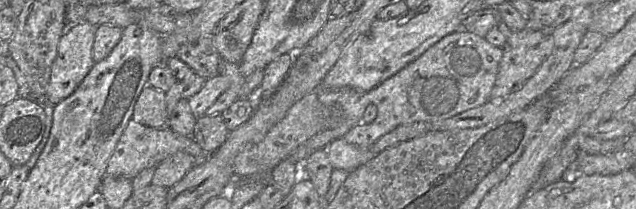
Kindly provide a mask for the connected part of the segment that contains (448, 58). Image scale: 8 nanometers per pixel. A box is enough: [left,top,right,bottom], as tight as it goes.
[304,31,503,154]

